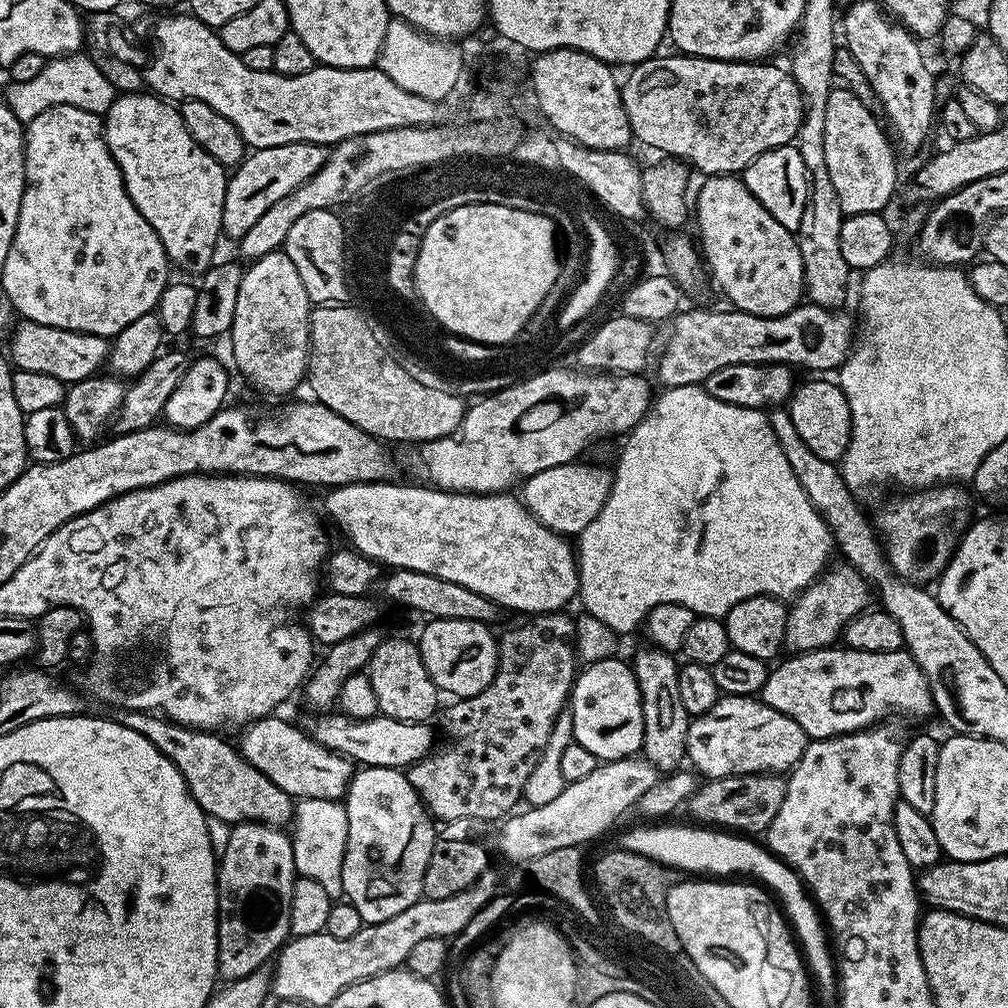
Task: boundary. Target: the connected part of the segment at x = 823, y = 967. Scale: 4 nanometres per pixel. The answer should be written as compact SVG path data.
M660 822L655 826L644 826L648 828L628 828L621 834L618 848L622 851L629 851L630 854L645 856L645 858L663 864L667 868L680 872L682 870L684 874L711 874L716 878L728 878L731 877L728 876L731 872L749 872L750 875L757 876L757 878L752 877L757 881L765 880L765 882L760 882L767 885L778 897L778 900L778 895L780 895L781 901L779 900L779 903L782 905L783 911L802 945L807 967L810 969L815 983L817 980L824 992L830 991L831 988L833 991L837 987L838 976L834 971L834 956L830 951L830 940L826 935L821 913L818 911L813 897L806 891L805 885L793 869L773 855L767 847L761 846L759 848L752 841L755 839L733 834L728 830L713 830L708 826L679 828L676 824L668 823L672 822Z

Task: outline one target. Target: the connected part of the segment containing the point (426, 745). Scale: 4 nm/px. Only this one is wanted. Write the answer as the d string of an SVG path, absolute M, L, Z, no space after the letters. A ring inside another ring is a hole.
M320 714L315 718L310 735L331 752L344 756L365 768L399 768L407 770L433 751L432 732L427 723L402 722L377 714L369 720L351 720L343 714Z

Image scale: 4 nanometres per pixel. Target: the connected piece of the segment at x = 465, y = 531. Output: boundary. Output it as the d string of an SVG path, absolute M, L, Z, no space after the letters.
M362 482L361 484L347 484L341 488L333 488L325 491L324 508L328 511L328 516L340 527L340 532L348 536L347 543L355 551L363 554L366 558L376 561L381 566L389 569L405 568L414 570L422 574L434 574L438 578L446 578L446 582L458 582L458 586L466 586L466 590L475 590L477 594L482 594L490 598L501 609L509 608L512 612L524 612L520 614L539 614L542 612L558 612L567 609L571 600L577 599L580 590L580 574L578 571L578 556L565 537L558 535L554 530L542 526L534 514L524 504L523 499L512 497L512 494L473 494L471 492L445 492L431 486L421 486L416 484L396 484L397 482Z

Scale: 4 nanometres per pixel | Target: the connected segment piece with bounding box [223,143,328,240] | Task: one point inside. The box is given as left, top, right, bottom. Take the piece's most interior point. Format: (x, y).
(267, 174)

